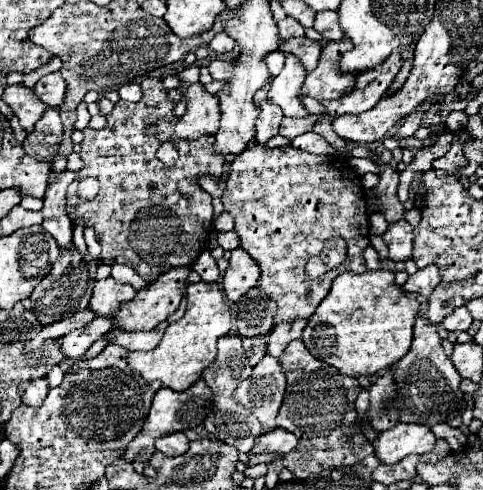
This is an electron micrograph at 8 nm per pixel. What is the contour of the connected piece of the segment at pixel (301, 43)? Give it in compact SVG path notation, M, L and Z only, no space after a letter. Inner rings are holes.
M297 37L297 39L287 39L281 45L283 53L293 53L309 71L313 71L317 67L319 61L319 53L321 53L321 43L319 41L311 41L307 37Z

